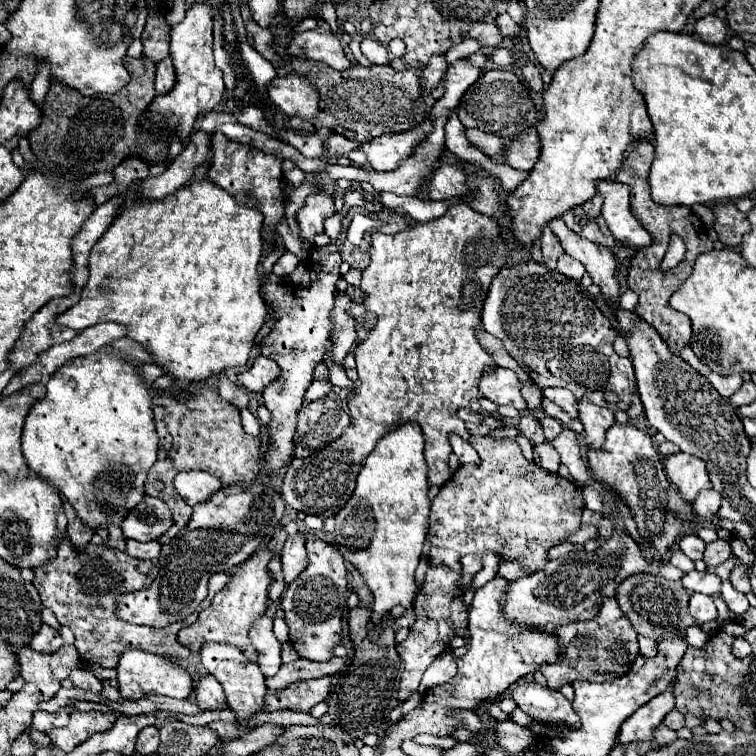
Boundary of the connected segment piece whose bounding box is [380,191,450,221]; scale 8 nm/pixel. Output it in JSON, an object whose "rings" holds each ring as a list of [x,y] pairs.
{"rings":[[[384,191],[380,193],[380,203],[384,207],[390,207],[390,209],[402,209],[414,221],[438,219],[450,207],[448,201],[438,201],[438,203],[436,201],[422,201],[418,197],[398,197],[394,193],[384,193]]]}

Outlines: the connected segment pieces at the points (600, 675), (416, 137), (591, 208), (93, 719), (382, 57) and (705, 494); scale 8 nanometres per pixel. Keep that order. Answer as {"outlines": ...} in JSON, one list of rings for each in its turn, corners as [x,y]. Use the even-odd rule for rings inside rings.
{"outlines":[[[[608,597],[604,599],[596,619],[592,621],[576,621],[570,625],[562,625],[554,629],[554,635],[558,637],[560,643],[560,655],[554,665],[542,665],[540,671],[548,681],[548,687],[560,689],[566,683],[574,683],[578,679],[584,681],[596,681],[596,683],[606,683],[616,677],[622,677],[630,671],[634,659],[638,657],[638,639],[636,631],[632,629],[630,621],[624,617],[620,611],[616,599]],[[588,649],[592,649],[588,653]],[[576,663],[584,667],[576,667]]],[[[426,119],[424,123],[416,125],[412,131],[404,133],[388,133],[380,135],[378,139],[360,143],[358,149],[364,151],[368,163],[376,171],[392,171],[398,167],[400,159],[412,155],[414,147],[432,131],[432,123]]],[[[594,195],[594,197],[592,197],[588,203],[584,203],[582,207],[584,207],[584,211],[586,211],[586,215],[588,215],[590,219],[596,219],[598,213],[600,213],[600,207],[602,207],[602,197],[600,197],[600,195]]],[[[72,711],[70,723],[60,729],[50,729],[48,737],[52,745],[70,753],[76,745],[84,743],[94,733],[104,733],[114,725],[114,715],[102,715],[96,711]]],[[[362,39],[360,49],[364,53],[364,57],[372,63],[388,63],[388,51],[384,45],[380,45],[374,39]]],[[[714,489],[702,491],[696,501],[692,501],[692,509],[700,519],[712,519],[720,509],[720,493]]]]}

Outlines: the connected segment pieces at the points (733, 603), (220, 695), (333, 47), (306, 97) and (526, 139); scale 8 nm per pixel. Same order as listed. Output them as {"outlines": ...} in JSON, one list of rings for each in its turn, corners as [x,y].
{"outlines":[[[[724,581],[724,583],[722,583],[722,593],[720,593],[720,597],[726,601],[726,605],[730,607],[730,611],[734,611],[736,615],[742,615],[742,613],[750,607],[746,595],[738,593],[738,591],[732,587],[730,581]]],[[[206,675],[198,681],[196,687],[196,705],[202,711],[222,711],[228,709],[226,707],[226,697],[224,691],[220,687],[220,683],[216,679],[212,679],[212,675]]],[[[316,15],[318,27],[312,31],[304,33],[294,33],[290,43],[288,43],[288,55],[290,57],[306,57],[306,59],[316,59],[326,65],[330,65],[336,71],[348,69],[352,63],[342,51],[342,45],[338,37],[330,31],[328,23]]],[[[296,73],[286,77],[274,77],[268,85],[268,97],[290,117],[298,115],[306,121],[312,121],[316,117],[318,93],[304,77]]],[[[536,131],[520,133],[512,139],[512,143],[504,149],[506,163],[520,171],[530,171],[540,155],[540,139]]]]}

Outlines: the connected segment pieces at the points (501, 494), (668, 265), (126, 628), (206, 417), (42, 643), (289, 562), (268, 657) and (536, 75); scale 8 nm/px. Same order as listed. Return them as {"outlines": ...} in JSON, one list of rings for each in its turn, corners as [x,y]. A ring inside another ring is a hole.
{"outlines":[[[[475,436],[469,438],[480,457],[480,465],[461,466],[432,501],[430,513],[430,545],[438,549],[454,549],[460,555],[494,551],[504,561],[516,561],[520,567],[530,573],[538,573],[548,563],[550,547],[562,543],[568,535],[576,533],[580,527],[580,515],[584,509],[582,491],[560,477],[558,473],[542,473],[536,463],[524,459],[520,446],[513,438],[492,438]]],[[[672,233],[672,235],[670,235],[670,245],[668,245],[666,257],[664,257],[664,261],[662,261],[662,269],[672,269],[672,267],[676,267],[676,265],[682,261],[684,251],[686,251],[684,241],[680,239],[680,235]]],[[[62,539],[58,545],[58,555],[34,569],[34,587],[40,593],[42,605],[48,607],[60,625],[66,625],[76,635],[76,649],[80,653],[80,659],[86,663],[96,663],[102,667],[116,667],[120,661],[120,655],[128,649],[140,649],[150,651],[162,657],[170,657],[174,663],[186,659],[190,655],[188,647],[182,647],[176,641],[178,631],[191,625],[198,618],[194,613],[173,623],[164,629],[152,629],[152,627],[140,627],[130,625],[122,619],[116,619],[114,607],[116,599],[124,591],[140,591],[152,585],[156,579],[156,565],[152,561],[134,559],[128,555],[128,565],[124,565],[120,559],[124,559],[122,553],[108,549],[106,545],[88,545],[82,553],[78,553],[70,539]]],[[[206,391],[194,399],[182,401],[170,395],[158,395],[154,397],[154,421],[158,433],[158,459],[148,473],[146,495],[158,495],[158,499],[162,499],[174,515],[174,525],[160,537],[160,543],[168,543],[182,527],[186,527],[192,515],[192,507],[176,495],[172,479],[180,471],[200,469],[216,475],[224,487],[250,487],[260,473],[260,439],[242,429],[240,411],[224,401],[216,391]],[[156,481],[164,483],[164,491],[156,491]]],[[[42,625],[40,631],[32,637],[30,647],[40,651],[40,653],[56,653],[62,647],[62,637],[56,629],[52,629],[48,625]]],[[[302,533],[290,535],[286,539],[280,561],[282,561],[282,573],[284,573],[286,583],[292,583],[306,569],[308,559],[306,559],[306,547],[304,547],[304,535]]],[[[260,615],[252,623],[248,637],[252,639],[252,645],[254,645],[256,653],[258,653],[258,665],[260,665],[262,675],[264,677],[276,675],[276,671],[282,665],[282,661],[280,661],[282,645],[280,645],[280,641],[272,633],[272,617]]],[[[526,63],[522,67],[522,77],[532,91],[544,91],[544,83],[540,79],[540,69],[536,63]]]]}

